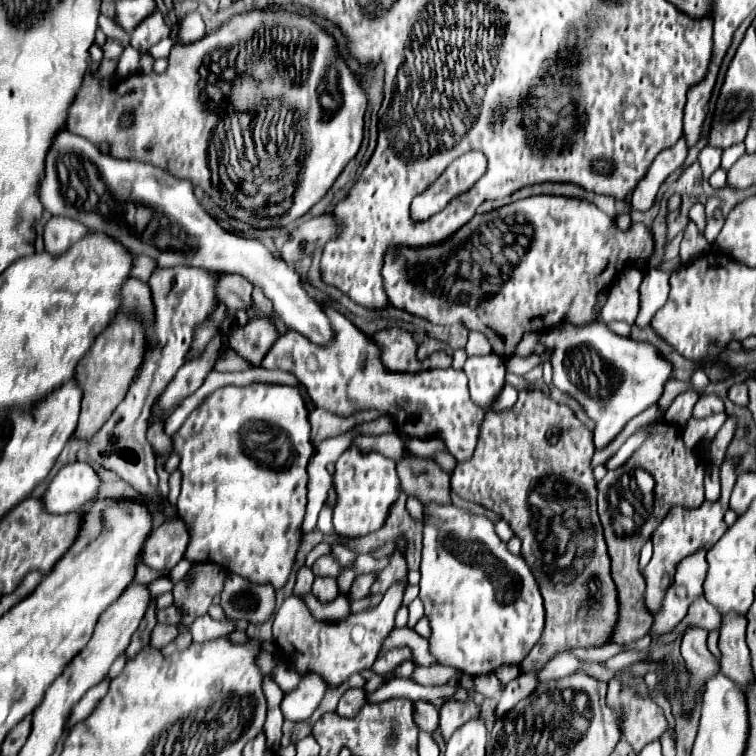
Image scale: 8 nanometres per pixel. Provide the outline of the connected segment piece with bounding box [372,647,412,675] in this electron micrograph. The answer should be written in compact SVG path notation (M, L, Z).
M398 647L398 649L390 649L388 653L380 655L374 665L372 665L372 671L376 675L384 675L384 673L390 673L394 671L404 659L412 659L412 651L408 647Z

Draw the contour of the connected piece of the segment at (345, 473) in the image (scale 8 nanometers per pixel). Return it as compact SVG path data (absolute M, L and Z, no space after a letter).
M347 449L336 461L334 471L334 489L336 489L336 505L334 505L334 531L344 537L362 537L374 533L384 527L390 507L396 503L400 495L400 481L396 477L394 461L386 459L376 450L366 454Z

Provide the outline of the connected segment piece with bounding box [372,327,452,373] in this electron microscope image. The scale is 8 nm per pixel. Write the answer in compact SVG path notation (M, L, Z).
M392 327L392 329L382 329L374 337L374 343L380 347L380 357L382 365L390 371L408 371L408 373L420 373L426 369L442 369L450 367L452 359L446 353L434 353L432 357L418 361L416 359L416 341L412 339L410 333Z

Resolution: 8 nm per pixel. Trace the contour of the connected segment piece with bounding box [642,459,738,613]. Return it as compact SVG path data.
M726 459L720 467L720 481L722 481L722 495L716 503L710 503L710 501L704 501L698 509L686 509L686 507L676 507L676 509L670 509L670 513L664 517L664 521L658 525L658 529L654 531L652 535L652 543L654 543L654 555L650 559L650 563L642 569L642 575L646 579L646 591L644 591L644 603L646 603L646 609L650 613L658 611L660 603L662 603L662 597L666 593L666 589L670 587L672 579L674 579L674 573L676 573L676 565L700 551L700 549L712 549L714 543L726 533L726 523L724 523L724 513L728 509L728 499L730 499L730 493L732 493L732 487L736 483L736 465L738 465L738 459Z

